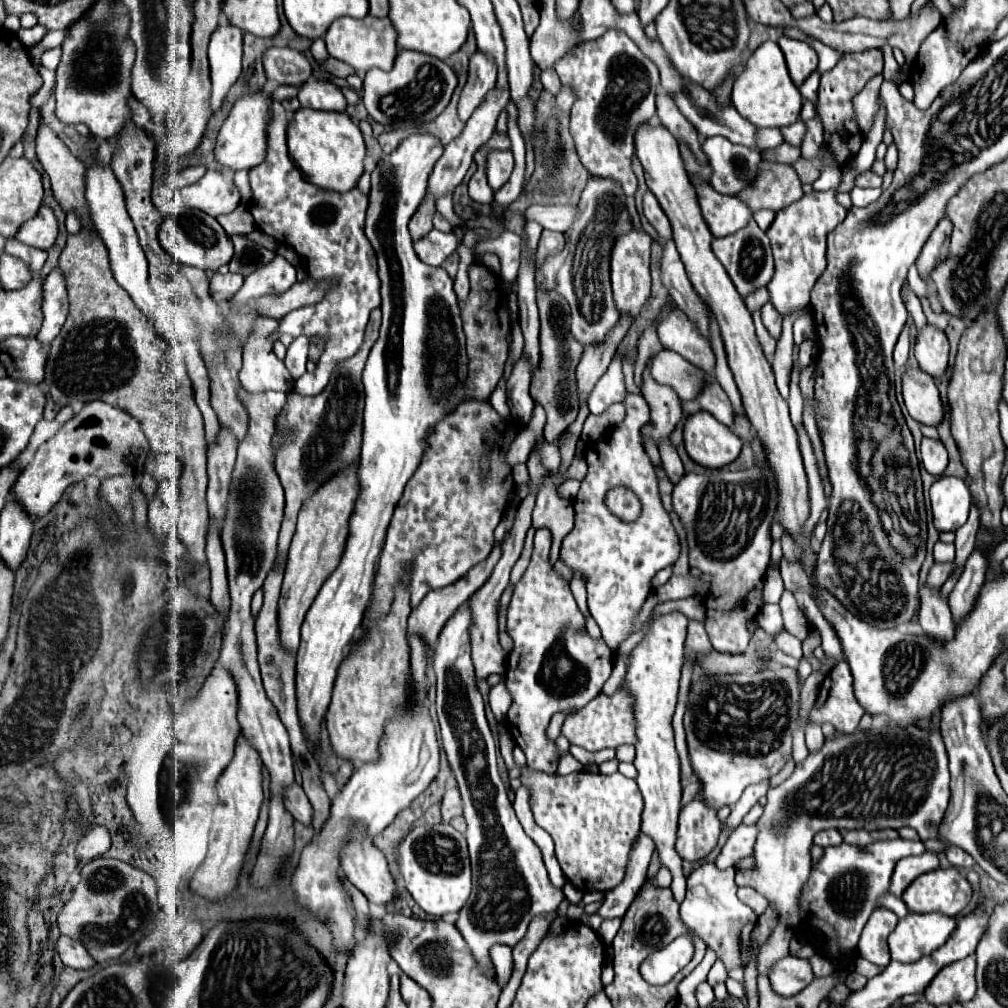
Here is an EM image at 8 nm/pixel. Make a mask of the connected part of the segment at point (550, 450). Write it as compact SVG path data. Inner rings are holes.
M543 442L539 446L539 456L541 456L541 462L543 466L549 470L549 472L557 472L559 464L561 464L561 456L559 456L559 448L555 444L549 444L549 442Z

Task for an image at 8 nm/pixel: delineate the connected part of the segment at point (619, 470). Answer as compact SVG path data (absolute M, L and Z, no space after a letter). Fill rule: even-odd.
M627 394L623 406L623 422L603 432L601 438L585 444L589 470L573 498L575 526L563 538L559 554L561 562L565 562L571 572L585 578L589 612L611 650L617 650L617 646L631 634L633 620L651 592L651 578L661 568L673 566L679 556L679 538L661 504L657 476L639 438L639 430L649 420L649 406L639 394ZM617 486L629 488L637 494L641 502L641 516L637 520L625 522L605 506L605 494Z

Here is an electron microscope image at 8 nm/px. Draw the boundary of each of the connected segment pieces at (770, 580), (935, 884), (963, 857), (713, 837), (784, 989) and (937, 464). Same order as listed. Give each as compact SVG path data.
M771 568L771 570L767 572L765 586L763 586L763 602L765 602L765 604L769 604L769 602L779 602L781 592L783 592L781 574L779 574L779 570Z
M937 868L927 872L903 892L903 902L911 912L939 912L951 918L967 906L969 898L971 886L955 868Z
M947 848L945 850L947 854L947 860L953 864L953 866L959 866L959 868L971 868L975 864L975 860L961 848Z
M695 798L681 808L675 850L687 862L701 860L717 846L719 834L721 822L717 812L707 808L703 800Z
M785 956L769 968L771 988L775 994L783 998L791 998L799 994L811 980L813 980L813 972L807 960L795 960L791 956Z
M923 438L923 442L921 442L921 460L923 460L923 466L929 474L941 476L943 470L947 468L947 450L945 450L943 442Z

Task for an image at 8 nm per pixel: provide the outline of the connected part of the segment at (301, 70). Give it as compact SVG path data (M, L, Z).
M267 48L263 54L263 68L265 68L265 76L267 80L275 80L277 84L291 84L291 86L301 86L303 82L307 82L311 78L311 64L307 62L307 58L293 50L293 48Z

